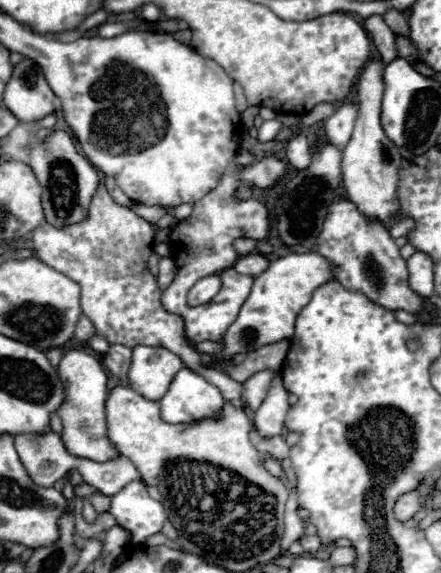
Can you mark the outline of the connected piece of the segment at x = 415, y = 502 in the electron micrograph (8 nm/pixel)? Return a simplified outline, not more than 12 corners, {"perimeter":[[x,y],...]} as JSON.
{"perimeter":[[418,491],[402,495],[394,513],[400,521],[410,521],[422,509]]}

